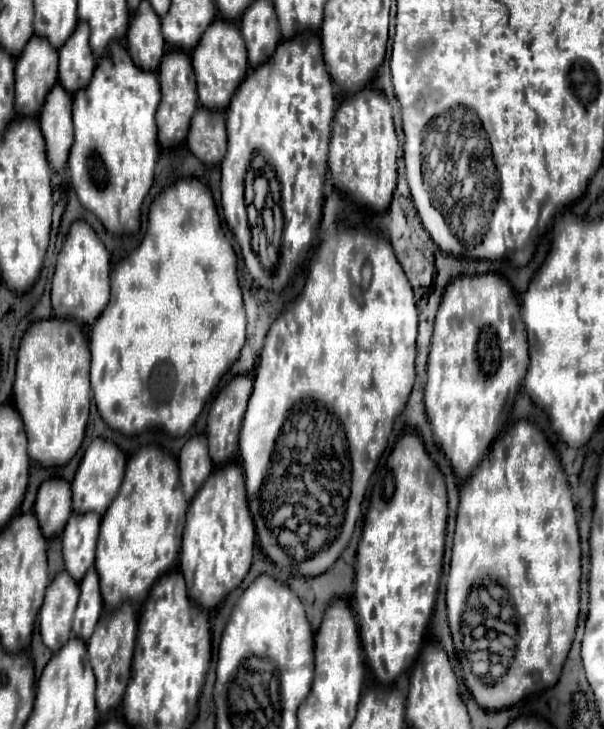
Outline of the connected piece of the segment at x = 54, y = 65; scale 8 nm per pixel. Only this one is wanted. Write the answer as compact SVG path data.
M30 37L26 49L16 57L16 111L22 115L38 115L46 93L58 81L58 49L54 49L44 37Z

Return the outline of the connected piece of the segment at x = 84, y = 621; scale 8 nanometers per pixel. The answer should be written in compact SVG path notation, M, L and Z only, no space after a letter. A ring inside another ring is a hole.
M90 569L80 581L80 599L74 613L72 635L88 641L94 631L94 625L100 619L100 613L102 613L102 593L98 585L98 573L96 569Z

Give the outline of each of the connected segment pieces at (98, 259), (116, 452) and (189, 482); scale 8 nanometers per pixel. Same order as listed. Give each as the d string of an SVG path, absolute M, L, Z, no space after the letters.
M74 221L58 253L58 263L52 277L54 315L76 319L78 323L90 325L106 307L108 295L110 295L110 253L86 221Z
M104 437L92 439L92 443L84 451L84 457L82 457L78 471L74 475L74 481L72 481L72 507L74 507L74 511L76 513L96 511L98 515L102 515L106 511L106 505L110 505L110 501L120 491L124 467L126 467L126 455L122 453L122 449L116 443L112 443Z
M194 435L190 437L178 457L180 473L182 473L182 489L186 493L186 499L190 501L194 493L200 489L202 481L212 473L214 465L208 455L208 439L206 435Z

